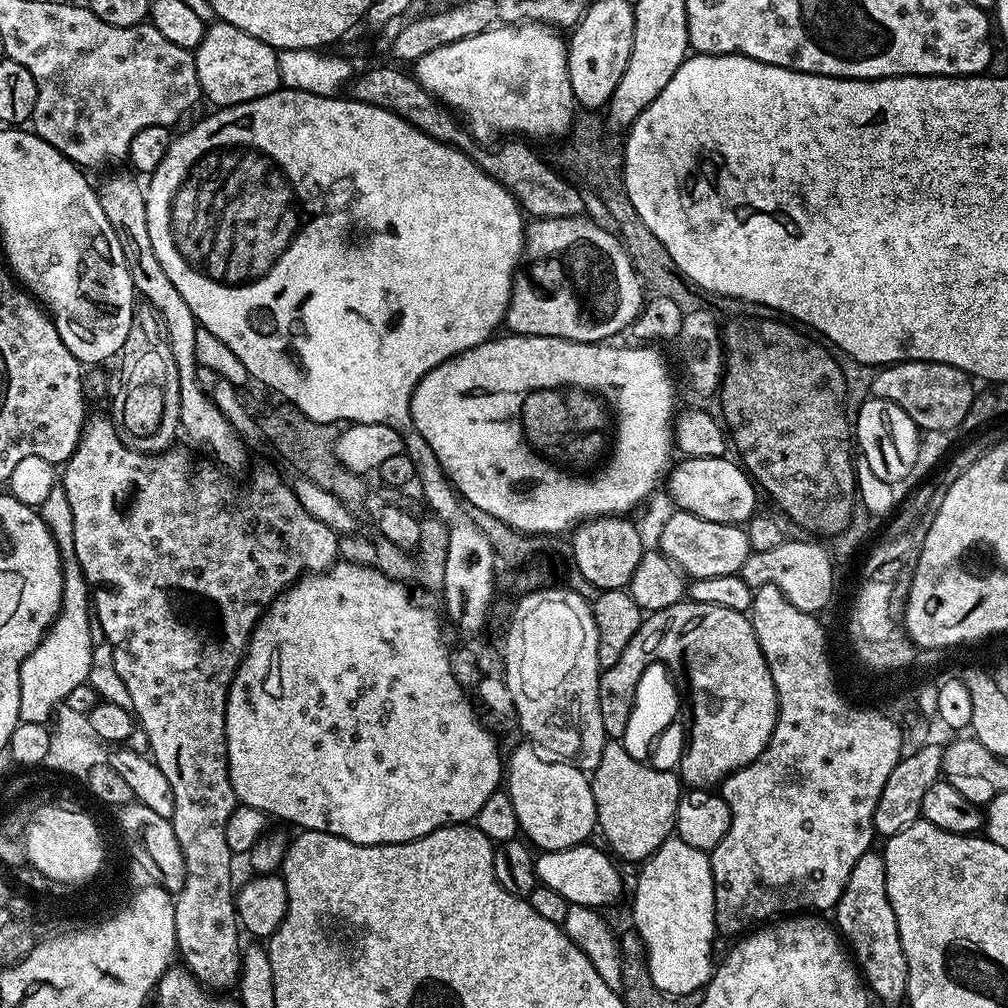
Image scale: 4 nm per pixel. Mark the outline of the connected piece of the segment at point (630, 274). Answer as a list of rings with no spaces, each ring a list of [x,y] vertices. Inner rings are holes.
[[[587,215],[533,219],[524,233],[524,255],[512,278],[512,297],[508,303],[506,328],[518,336],[549,336],[574,342],[599,344],[616,338],[640,314],[646,292],[637,276],[628,251],[615,231],[603,228]]]

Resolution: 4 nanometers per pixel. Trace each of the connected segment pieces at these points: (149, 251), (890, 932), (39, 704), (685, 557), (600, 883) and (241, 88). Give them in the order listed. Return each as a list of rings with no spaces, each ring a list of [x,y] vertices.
[[[125,172],[104,178],[98,190],[106,190],[106,210],[108,210],[107,214],[110,214],[110,226],[122,228],[120,230],[122,234],[130,232],[138,236],[138,260],[131,260],[128,264],[136,266],[133,284],[137,293],[147,303],[153,304],[166,322],[168,345],[174,354],[180,379],[180,427],[183,435],[188,435],[189,442],[194,447],[209,452],[217,460],[213,461],[225,473],[237,474],[236,472],[242,471],[248,464],[248,452],[244,449],[245,437],[236,431],[234,425],[222,414],[220,407],[212,401],[211,395],[198,382],[196,373],[198,365],[194,350],[194,338],[198,327],[196,315],[190,310],[190,306],[186,306],[186,298],[178,294],[174,282],[166,278],[166,270],[162,270],[162,262],[158,262],[158,257],[154,255],[154,246],[150,243],[150,226],[146,226],[145,189],[136,181],[139,179],[135,175]]]
[[[869,850],[858,858],[848,886],[834,909],[835,927],[846,941],[871,995],[888,1004],[896,1004],[908,994],[908,963],[902,950],[894,910],[884,893],[884,857],[879,851]]]
[[[56,486],[38,507],[42,522],[48,524],[56,545],[60,548],[60,558],[64,561],[64,603],[48,633],[34,646],[34,650],[20,663],[20,718],[26,723],[47,725],[53,719],[60,705],[65,703],[72,687],[85,683],[92,672],[92,628],[94,632],[93,607],[90,599],[88,579],[82,574],[80,563],[74,552],[74,514],[70,511],[70,498],[66,498],[63,486]]]
[[[673,511],[673,516],[660,528],[659,551],[680,567],[685,577],[701,580],[722,574],[737,574],[750,555],[752,547],[747,531],[739,524],[719,524],[698,518],[689,512]]]
[[[585,842],[557,852],[541,851],[536,856],[537,881],[545,888],[558,890],[558,894],[562,894],[569,904],[603,909],[603,904],[610,903],[619,894],[620,876],[612,865],[613,857],[603,847],[600,848],[595,848],[592,842]]]
[[[209,23],[200,44],[194,49],[203,99],[209,100],[212,106],[228,108],[231,104],[250,102],[277,91],[282,84],[277,53],[277,49],[254,38],[254,34],[246,34],[246,30],[238,30],[238,26]]]

